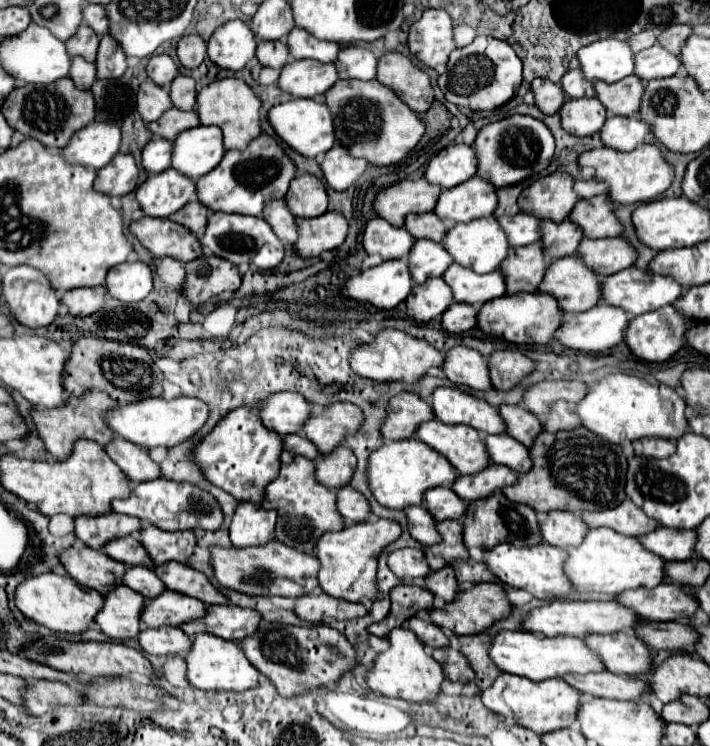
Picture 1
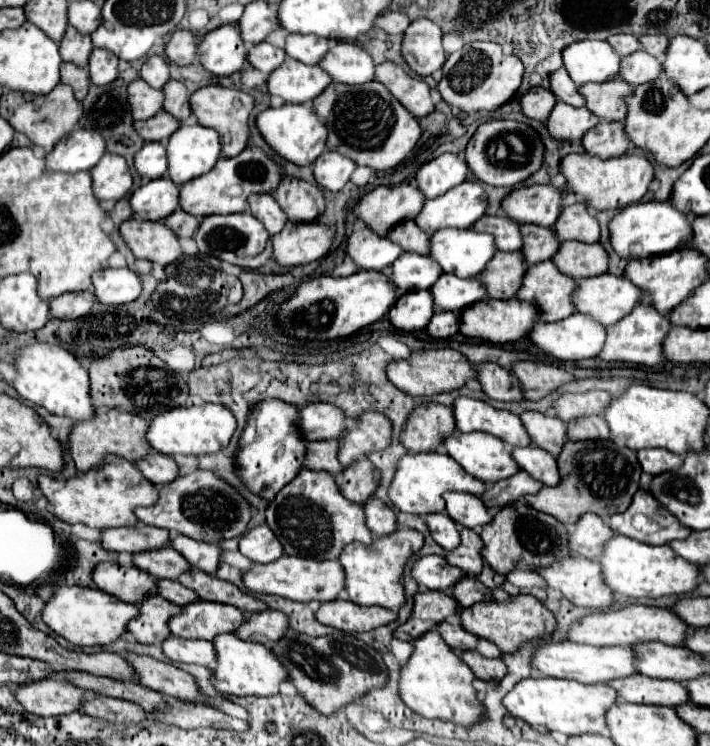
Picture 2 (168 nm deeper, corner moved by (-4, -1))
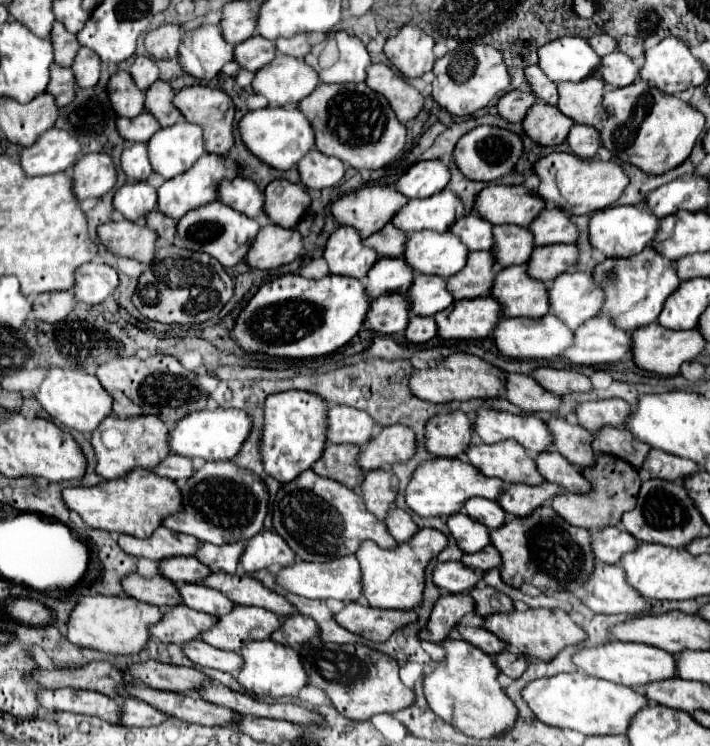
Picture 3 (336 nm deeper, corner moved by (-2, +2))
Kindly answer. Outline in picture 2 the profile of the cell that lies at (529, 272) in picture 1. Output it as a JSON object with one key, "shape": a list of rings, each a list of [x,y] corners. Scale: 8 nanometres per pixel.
{"shape":[[[497,251],[493,259],[479,273],[479,281],[491,299],[513,299],[521,287],[521,277],[525,275],[527,265],[523,263],[521,253],[501,253]]]}

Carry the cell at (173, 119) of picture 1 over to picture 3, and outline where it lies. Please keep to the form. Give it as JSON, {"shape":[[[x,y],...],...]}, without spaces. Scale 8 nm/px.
{"shape":[[[143,112],[143,114],[139,114],[137,118],[131,118],[131,120],[119,118],[117,130],[129,142],[147,142],[159,130],[159,122],[155,122],[155,118],[151,118],[151,114]]]}

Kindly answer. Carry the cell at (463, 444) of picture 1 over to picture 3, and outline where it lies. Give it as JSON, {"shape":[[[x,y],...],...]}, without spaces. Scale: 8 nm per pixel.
{"shape":[[[503,440],[495,444],[473,442],[465,454],[467,454],[467,460],[479,472],[483,472],[489,478],[499,478],[505,484],[543,482],[543,476],[539,474],[533,456],[515,440]]]}

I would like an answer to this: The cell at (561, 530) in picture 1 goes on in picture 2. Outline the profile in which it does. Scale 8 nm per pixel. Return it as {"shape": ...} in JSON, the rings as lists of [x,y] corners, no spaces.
{"shape":[[[585,513],[581,521],[569,529],[569,545],[573,553],[579,553],[587,559],[599,559],[613,535],[615,531],[599,515]]]}

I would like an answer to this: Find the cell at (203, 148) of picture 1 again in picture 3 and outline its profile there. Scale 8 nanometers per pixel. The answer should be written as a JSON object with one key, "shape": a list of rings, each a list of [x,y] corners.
{"shape":[[[181,120],[155,132],[147,142],[147,148],[153,170],[165,180],[175,178],[177,174],[187,172],[199,156],[205,154],[203,128]]]}

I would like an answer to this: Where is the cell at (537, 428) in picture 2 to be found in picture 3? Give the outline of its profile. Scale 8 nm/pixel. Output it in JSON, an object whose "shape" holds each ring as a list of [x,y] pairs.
{"shape":[[[549,418],[547,428],[553,436],[553,446],[555,450],[569,460],[571,464],[583,468],[593,464],[593,450],[591,450],[591,440],[593,434],[577,424],[569,424],[565,418]]]}

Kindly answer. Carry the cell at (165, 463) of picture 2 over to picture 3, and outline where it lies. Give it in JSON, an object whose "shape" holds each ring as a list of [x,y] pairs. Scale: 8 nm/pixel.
{"shape":[[[169,454],[161,464],[153,468],[153,472],[175,482],[185,482],[193,474],[193,466],[191,466],[191,460],[187,460],[185,456]]]}

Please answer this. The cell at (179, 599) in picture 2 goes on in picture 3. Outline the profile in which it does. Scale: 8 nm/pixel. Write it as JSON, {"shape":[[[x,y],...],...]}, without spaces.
{"shape":[[[181,584],[179,594],[183,604],[207,614],[227,614],[235,604],[227,600],[221,592],[201,586],[201,584]]]}

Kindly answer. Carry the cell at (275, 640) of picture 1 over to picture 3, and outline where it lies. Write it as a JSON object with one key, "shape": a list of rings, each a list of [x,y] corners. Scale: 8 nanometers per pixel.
{"shape":[[[317,638],[299,646],[303,668],[307,670],[309,684],[321,688],[335,710],[351,720],[369,720],[381,712],[397,712],[415,702],[415,694],[399,680],[397,662],[365,644],[331,644]]]}

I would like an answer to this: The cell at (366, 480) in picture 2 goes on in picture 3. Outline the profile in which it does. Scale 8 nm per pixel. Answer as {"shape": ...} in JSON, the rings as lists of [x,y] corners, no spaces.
{"shape":[[[369,470],[365,472],[365,480],[359,486],[359,494],[363,496],[363,502],[371,514],[375,514],[379,520],[385,518],[387,510],[391,508],[397,492],[397,476],[391,470]]]}

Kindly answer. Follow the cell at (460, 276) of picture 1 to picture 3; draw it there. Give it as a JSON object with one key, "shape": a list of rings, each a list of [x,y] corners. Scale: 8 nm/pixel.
{"shape":[[[417,274],[409,288],[415,314],[433,316],[453,304],[453,294],[447,290],[447,280],[435,278],[435,274]]]}

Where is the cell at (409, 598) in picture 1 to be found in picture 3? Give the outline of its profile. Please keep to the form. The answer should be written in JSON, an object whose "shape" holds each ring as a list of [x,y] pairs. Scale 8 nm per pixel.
{"shape":[[[443,594],[433,604],[427,626],[419,630],[419,638],[427,642],[441,642],[449,636],[449,630],[467,614],[473,612],[473,598],[463,594]]]}

